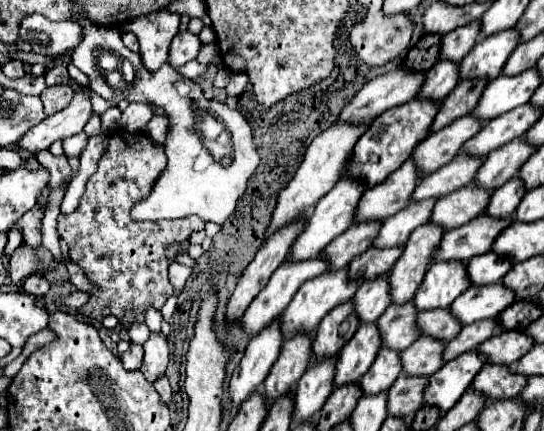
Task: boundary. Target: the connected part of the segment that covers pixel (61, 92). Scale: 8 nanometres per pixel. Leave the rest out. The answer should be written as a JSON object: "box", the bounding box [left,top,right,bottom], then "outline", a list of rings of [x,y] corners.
{"box":[41,86,73,116],"outline":[[[51,86],[41,92],[41,102],[45,106],[45,114],[51,116],[63,110],[73,98],[73,90],[69,86]]]}

